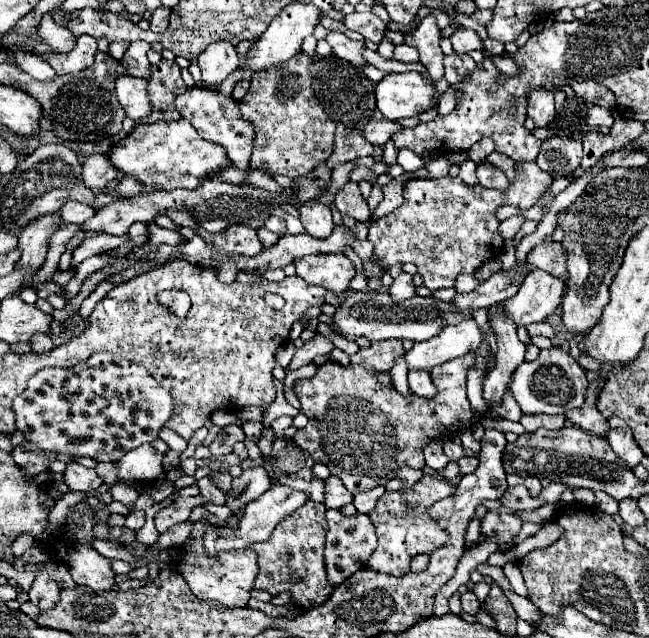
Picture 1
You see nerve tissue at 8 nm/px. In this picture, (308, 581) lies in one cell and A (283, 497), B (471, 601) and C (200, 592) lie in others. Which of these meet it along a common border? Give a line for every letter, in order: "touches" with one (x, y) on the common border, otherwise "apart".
A: touches (278, 523)
B: apart
C: touches (257, 565)

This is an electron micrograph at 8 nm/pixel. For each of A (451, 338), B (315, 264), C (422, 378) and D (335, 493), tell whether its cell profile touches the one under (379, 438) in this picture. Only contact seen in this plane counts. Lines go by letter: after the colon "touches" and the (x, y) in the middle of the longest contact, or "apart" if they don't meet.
A: touches (451, 359)
B: apart
C: touches (435, 387)
D: touches (343, 484)

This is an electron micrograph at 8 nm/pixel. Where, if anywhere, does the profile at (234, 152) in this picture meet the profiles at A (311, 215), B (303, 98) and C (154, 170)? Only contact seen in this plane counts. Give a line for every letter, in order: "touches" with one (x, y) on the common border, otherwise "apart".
A: apart
B: touches (246, 120)
C: touches (195, 128)

